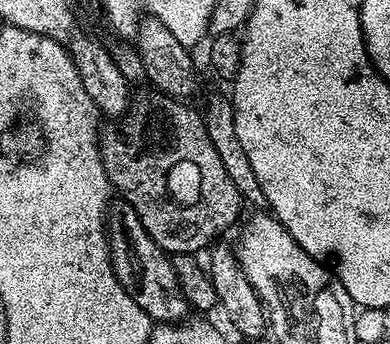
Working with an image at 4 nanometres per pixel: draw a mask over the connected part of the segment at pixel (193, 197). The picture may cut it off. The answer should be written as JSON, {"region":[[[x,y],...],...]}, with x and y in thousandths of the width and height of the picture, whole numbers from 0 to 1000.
{"region":[[[395,276],[374,282],[369,302],[351,314],[346,305],[323,343],[305,352],[308,372],[264,387],[256,456],[279,538],[308,555],[305,567],[338,602],[344,622],[354,622],[374,680],[405,703],[410,724],[433,738],[503,738],[510,721],[531,724],[556,695],[554,672],[574,674],[603,645],[621,602],[621,573],[531,390],[521,334],[510,323],[503,328],[482,305],[490,299],[469,288]]]}

